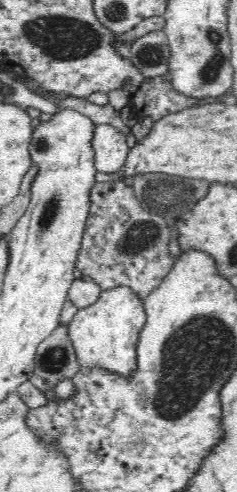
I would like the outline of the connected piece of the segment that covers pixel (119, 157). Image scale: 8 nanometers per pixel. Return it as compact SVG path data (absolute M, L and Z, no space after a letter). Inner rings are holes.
M110 123L95 126L92 144L96 170L102 172L116 170L129 151L126 135Z

